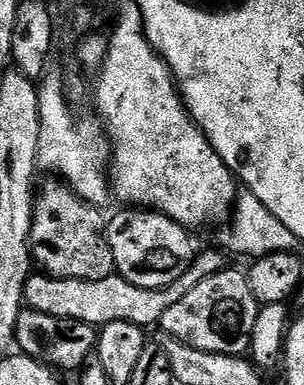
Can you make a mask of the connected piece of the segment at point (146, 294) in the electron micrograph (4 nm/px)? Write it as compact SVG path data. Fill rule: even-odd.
M197 251L186 274L182 274L182 278L170 282L170 286L165 288L134 286L134 282L122 278L119 274L101 280L67 280L47 274L34 274L24 287L24 302L27 307L42 314L50 314L54 318L77 320L93 326L103 326L110 322L134 322L140 328L148 330L151 329L151 324L159 325L162 314L166 314L166 310L174 306L174 302L186 298L186 294L190 294L190 290L194 290L198 282L224 271L225 253L220 252Z

